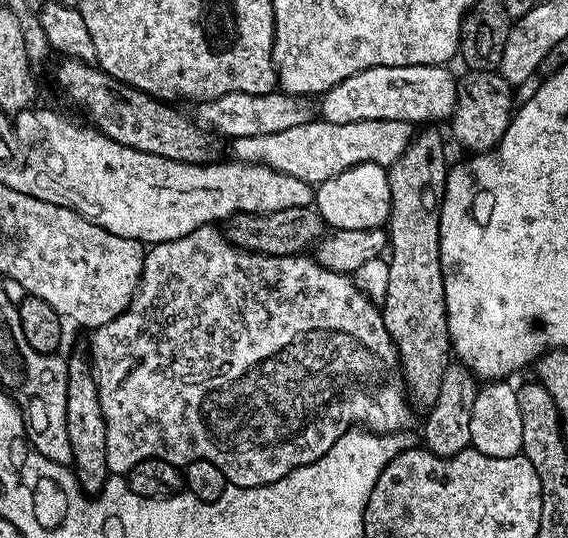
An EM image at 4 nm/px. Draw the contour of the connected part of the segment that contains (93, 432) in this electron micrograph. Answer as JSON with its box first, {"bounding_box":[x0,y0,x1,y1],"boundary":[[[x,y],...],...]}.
{"bounding_box":[64,355,108,494],"boundary":[[[85,355],[69,357],[66,369],[68,402],[64,402],[64,422],[68,425],[68,442],[72,442],[73,467],[77,469],[78,484],[82,491],[97,494],[108,475],[108,434],[104,410],[100,410],[100,390],[94,377],[94,369]]]}

